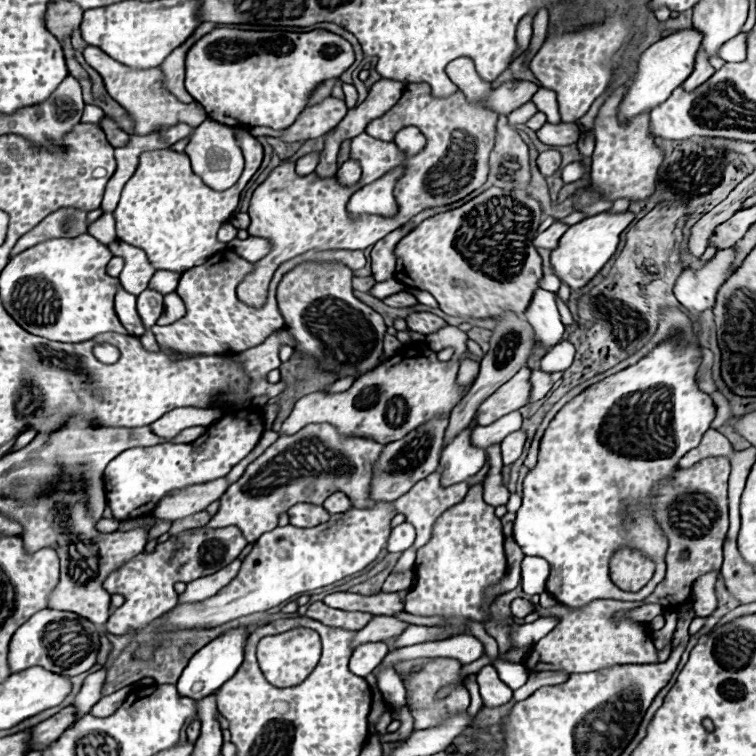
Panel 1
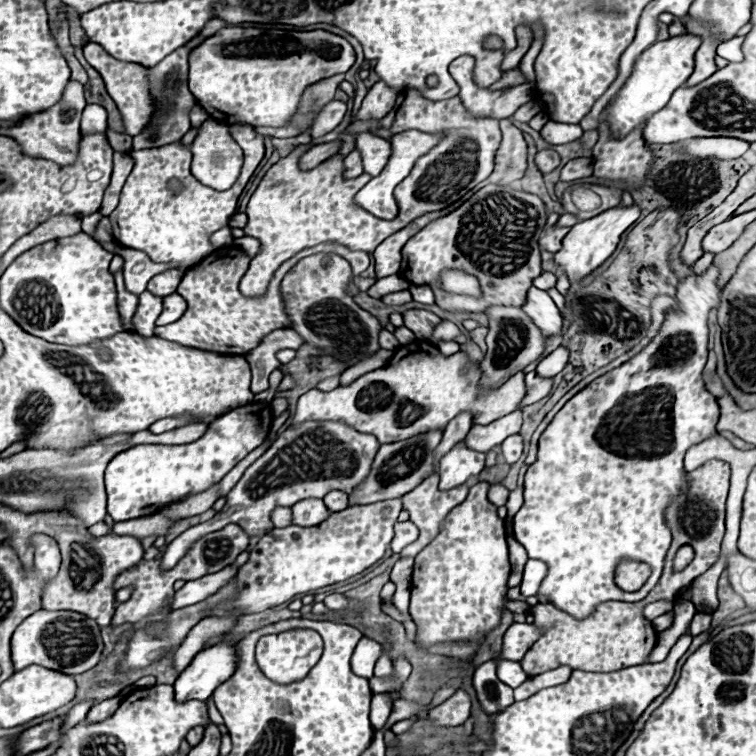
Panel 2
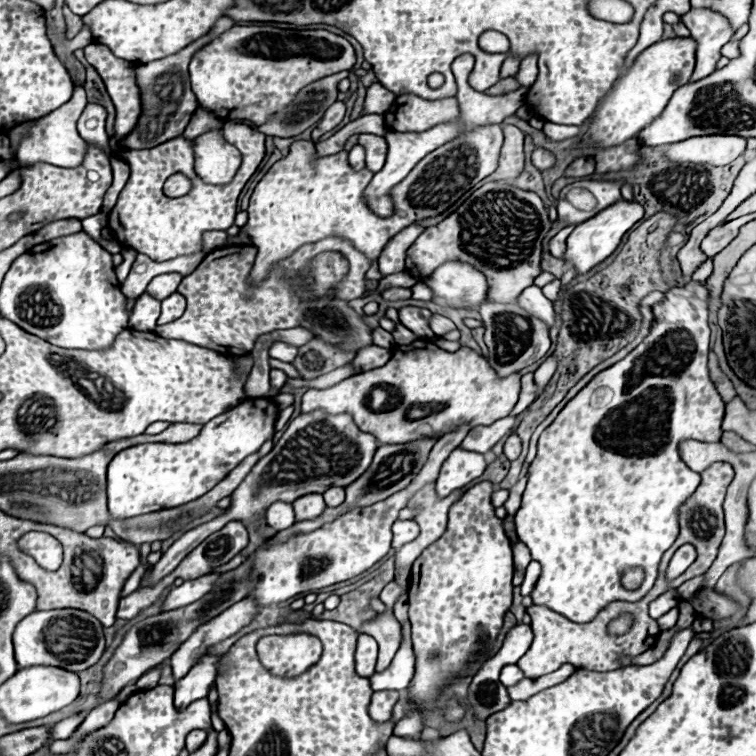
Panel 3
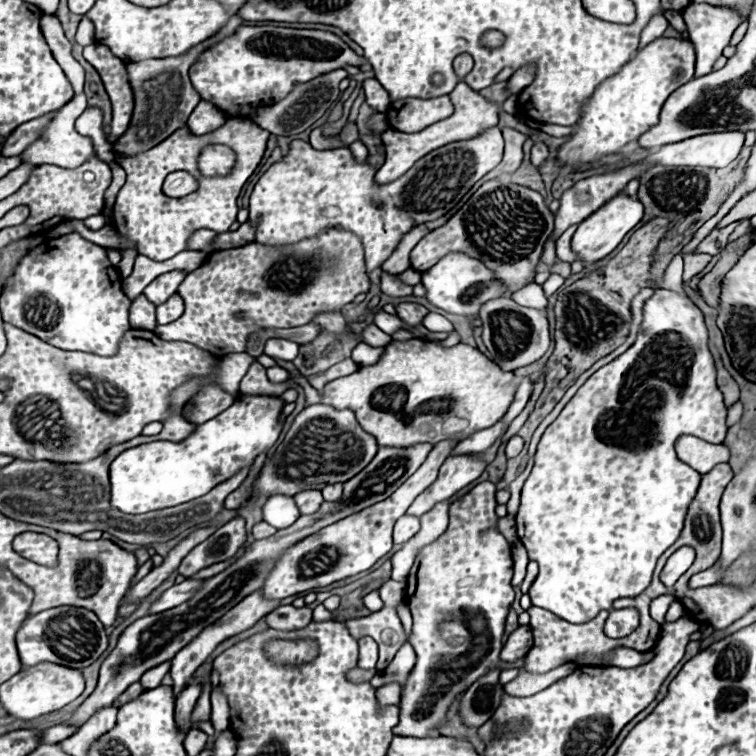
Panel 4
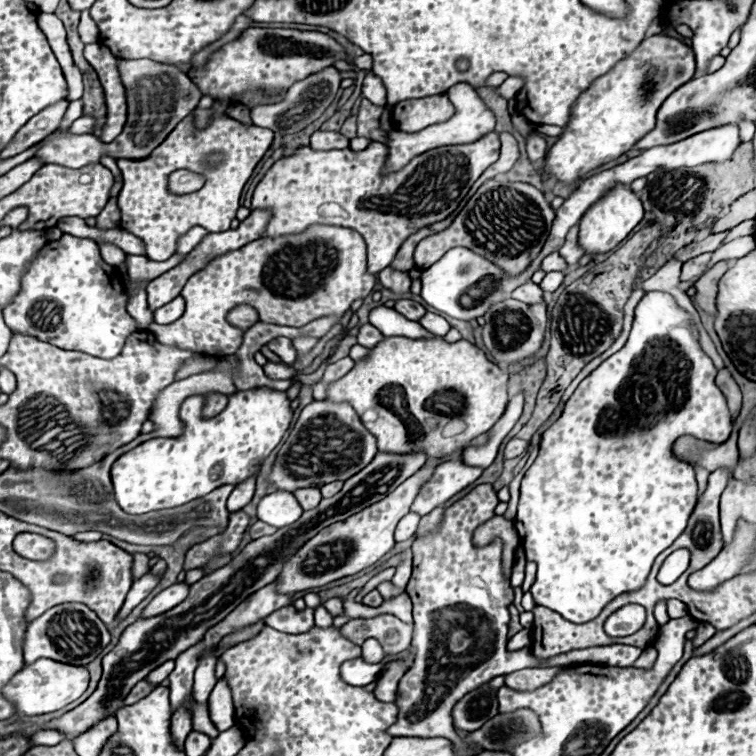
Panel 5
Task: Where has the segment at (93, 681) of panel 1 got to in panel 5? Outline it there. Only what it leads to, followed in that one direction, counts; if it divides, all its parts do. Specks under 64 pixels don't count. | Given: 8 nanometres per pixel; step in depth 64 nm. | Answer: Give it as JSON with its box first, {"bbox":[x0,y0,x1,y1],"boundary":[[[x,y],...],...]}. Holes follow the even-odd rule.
{"bbox":[32,730,66,746],"boundary":[[[40,730],[32,736],[32,744],[34,746],[56,746],[64,738],[66,738],[66,734],[58,732],[58,730]]]}

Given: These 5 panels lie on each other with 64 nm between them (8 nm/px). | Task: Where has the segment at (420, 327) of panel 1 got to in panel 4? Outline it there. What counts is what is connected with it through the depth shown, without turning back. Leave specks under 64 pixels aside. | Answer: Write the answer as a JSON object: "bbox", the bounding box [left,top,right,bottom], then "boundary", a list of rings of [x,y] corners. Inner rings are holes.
{"bbox":[396,304,428,326],"boundary":[[[398,304],[396,306],[396,314],[398,314],[398,318],[402,318],[402,322],[406,322],[408,326],[422,326],[422,320],[424,320],[424,316],[428,314],[428,310],[424,308],[424,306],[420,306],[420,304]]]}

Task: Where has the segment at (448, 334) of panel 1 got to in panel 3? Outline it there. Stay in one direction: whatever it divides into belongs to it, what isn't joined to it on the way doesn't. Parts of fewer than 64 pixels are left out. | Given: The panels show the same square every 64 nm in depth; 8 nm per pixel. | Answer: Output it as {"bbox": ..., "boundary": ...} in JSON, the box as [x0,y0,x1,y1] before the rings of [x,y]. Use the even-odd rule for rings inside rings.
{"bbox":[430,314,456,336],"boundary":[[[434,314],[434,316],[432,316],[430,328],[432,328],[432,332],[434,332],[436,336],[444,336],[444,334],[448,334],[448,332],[456,330],[456,326],[454,326],[454,322],[452,322],[452,320],[448,320],[448,318],[444,318],[444,316],[438,316],[438,314]]]}

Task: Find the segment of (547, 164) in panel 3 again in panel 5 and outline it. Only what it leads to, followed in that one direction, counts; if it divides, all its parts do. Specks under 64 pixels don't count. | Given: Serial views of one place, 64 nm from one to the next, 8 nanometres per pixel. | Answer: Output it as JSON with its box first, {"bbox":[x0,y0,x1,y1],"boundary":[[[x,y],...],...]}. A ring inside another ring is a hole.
{"bbox":[526,136,548,162],"boundary":[[[528,136],[526,138],[528,142],[526,142],[526,150],[528,150],[528,156],[530,156],[530,160],[532,162],[536,162],[536,160],[542,160],[544,156],[546,156],[546,150],[548,150],[548,146],[546,146],[546,140],[544,138],[540,138],[540,136]]]}

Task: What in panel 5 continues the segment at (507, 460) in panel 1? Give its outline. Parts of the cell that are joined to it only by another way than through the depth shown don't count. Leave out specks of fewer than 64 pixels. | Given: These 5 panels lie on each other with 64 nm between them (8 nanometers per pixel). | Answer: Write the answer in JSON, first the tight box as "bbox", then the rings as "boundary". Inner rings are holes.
{"bbox":[504,438,526,458],"boundary":[[[512,438],[512,440],[506,444],[504,456],[506,456],[506,458],[516,458],[516,456],[520,456],[524,450],[526,450],[526,442],[520,440],[520,438]]]}

